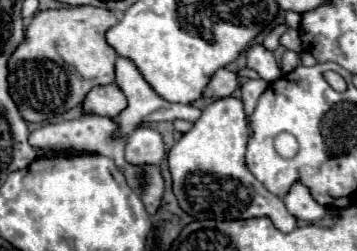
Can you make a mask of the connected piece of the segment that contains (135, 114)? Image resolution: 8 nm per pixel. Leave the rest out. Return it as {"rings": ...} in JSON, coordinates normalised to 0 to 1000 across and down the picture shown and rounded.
{"rings":[[[331,227],[325,235],[325,339],[342,355],[359,418],[353,434],[342,434],[342,450],[319,474],[331,482],[331,530],[342,530],[342,546],[359,546],[387,498],[398,490],[431,490],[431,482],[482,482],[482,474],[521,474],[532,490],[543,490],[560,466],[560,434],[549,434],[543,418],[499,418],[499,410],[471,410],[459,402],[392,299],[392,283],[381,275],[381,259],[353,235],[353,227]]]}

